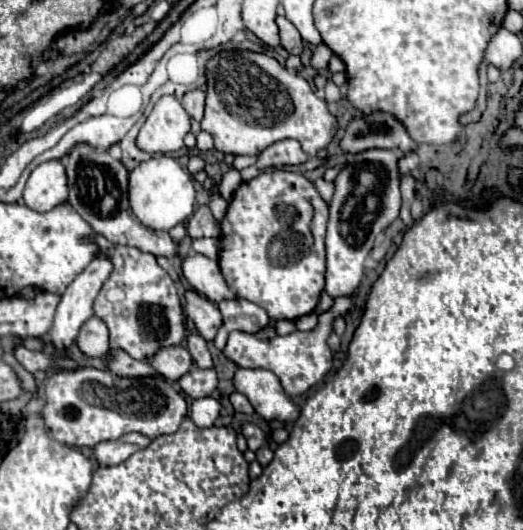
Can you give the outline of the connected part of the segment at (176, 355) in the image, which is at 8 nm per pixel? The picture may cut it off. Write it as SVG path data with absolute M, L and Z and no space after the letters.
M170 346L162 348L150 360L150 366L166 380L180 380L180 376L192 370L192 356L184 346Z

